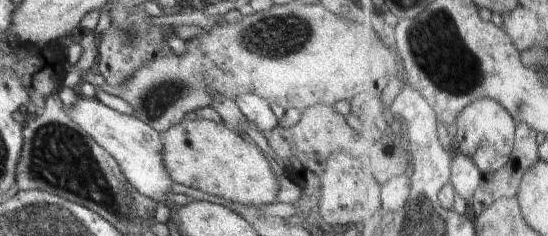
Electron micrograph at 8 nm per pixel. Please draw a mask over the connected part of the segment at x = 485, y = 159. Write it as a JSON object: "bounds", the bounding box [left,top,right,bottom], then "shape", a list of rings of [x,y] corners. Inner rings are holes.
{"bounds":[456,97,520,176],"shape":[[[491,97],[476,100],[467,109],[463,109],[456,124],[456,138],[460,144],[461,154],[470,156],[487,176],[507,166],[517,144],[520,122],[502,102]]]}

